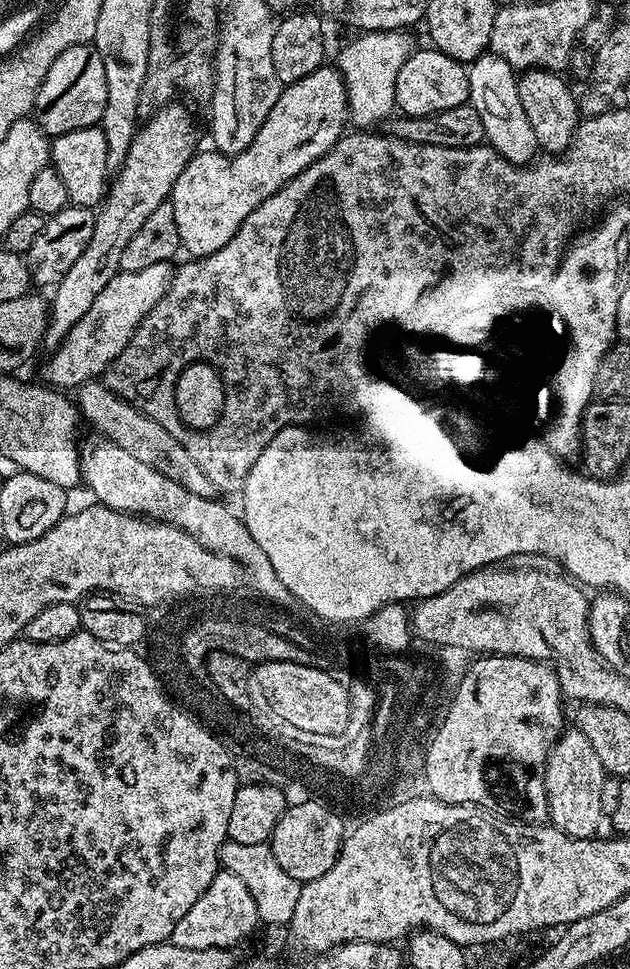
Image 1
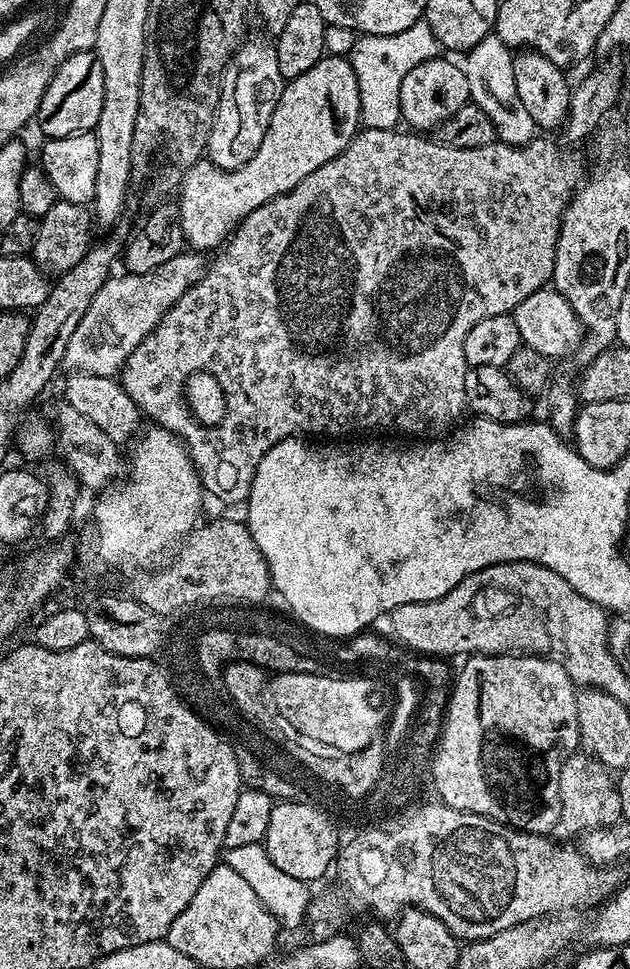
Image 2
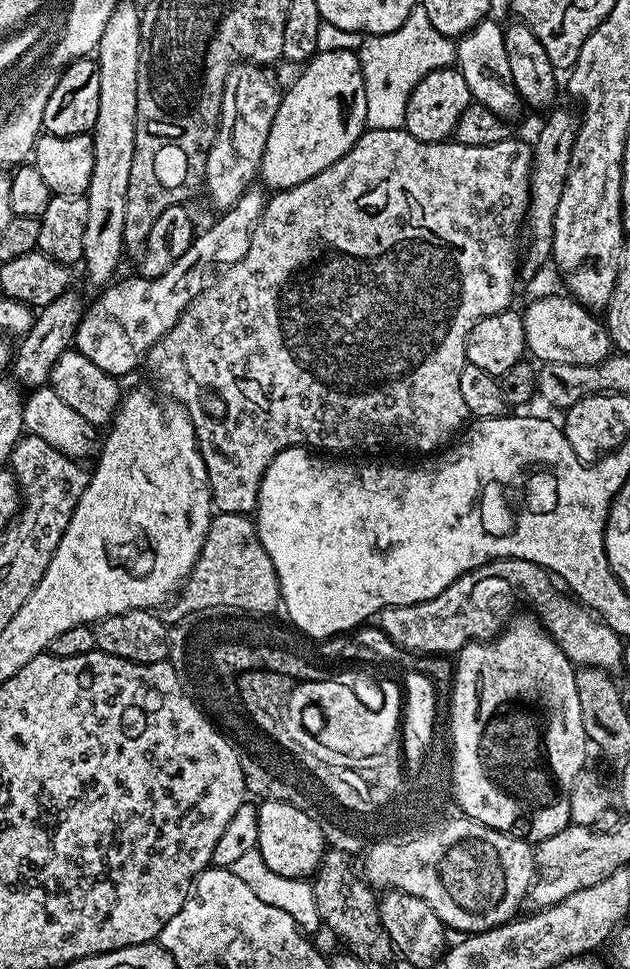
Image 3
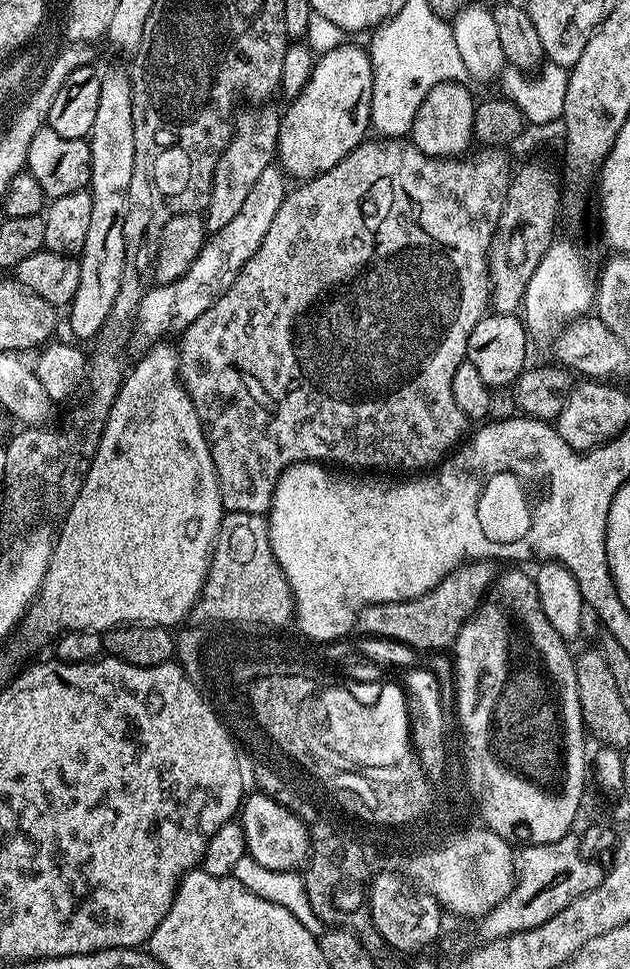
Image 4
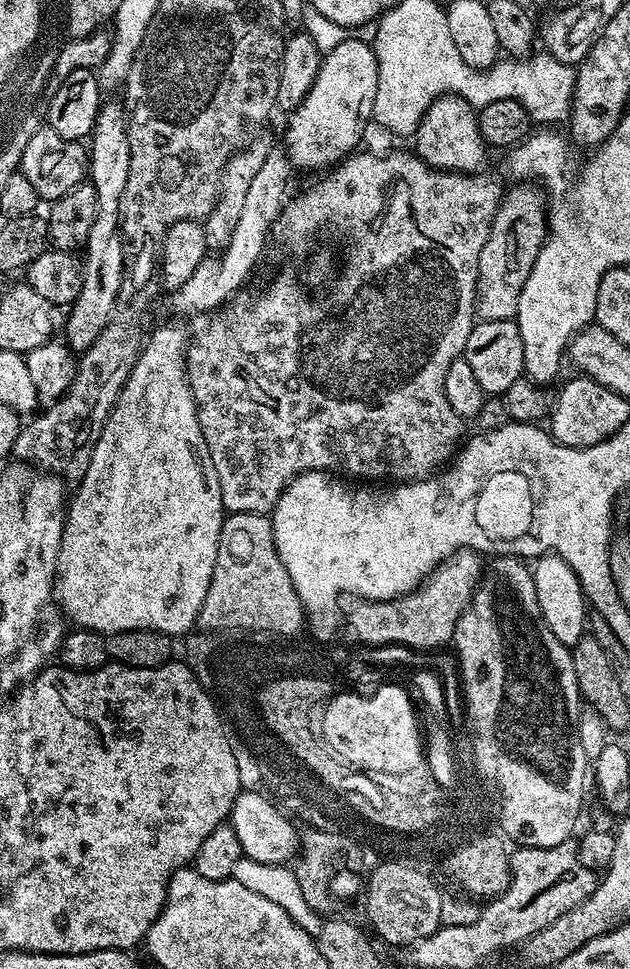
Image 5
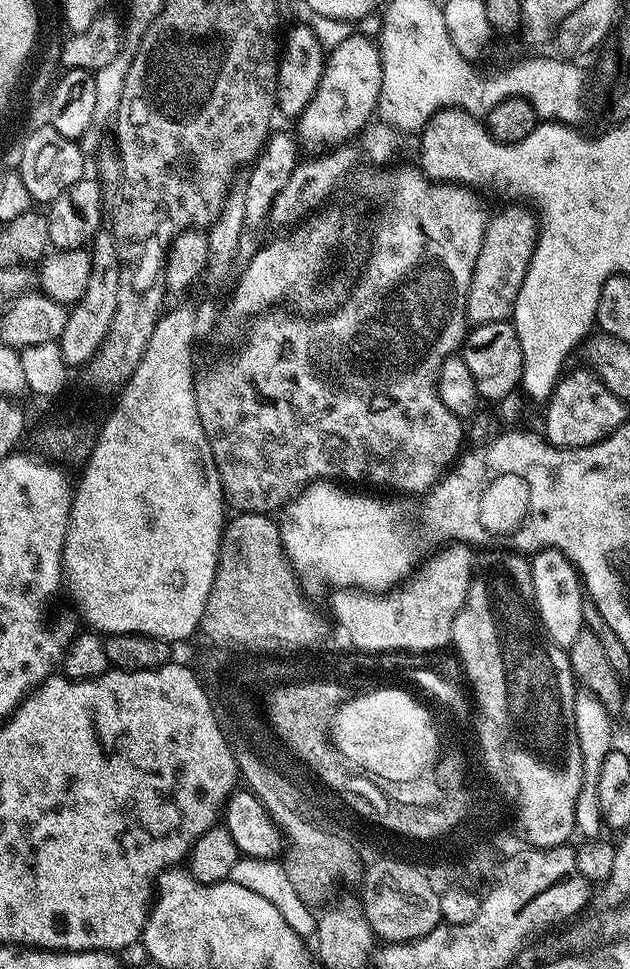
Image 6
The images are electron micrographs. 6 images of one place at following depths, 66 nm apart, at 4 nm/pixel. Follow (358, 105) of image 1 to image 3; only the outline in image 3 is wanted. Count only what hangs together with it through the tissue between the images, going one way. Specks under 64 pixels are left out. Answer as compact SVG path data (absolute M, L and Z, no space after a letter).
M421 6L390 34L368 36L358 49L362 78L366 82L366 125L378 130L403 128L406 106L414 86L434 70L451 68L456 64L456 44L434 28Z

